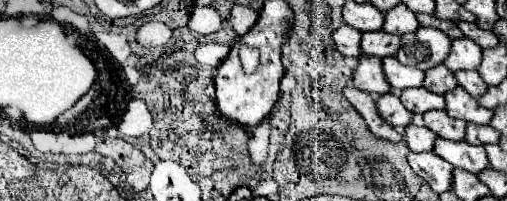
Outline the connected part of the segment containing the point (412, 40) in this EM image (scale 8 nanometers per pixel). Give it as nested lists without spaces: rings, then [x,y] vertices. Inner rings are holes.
[[[418,28],[400,36],[398,60],[404,66],[414,66],[418,70],[428,70],[446,60],[450,54],[450,38],[436,28]]]

